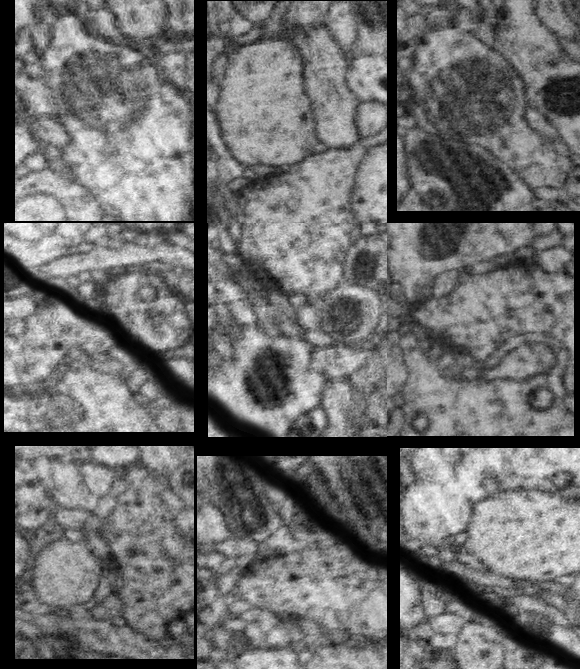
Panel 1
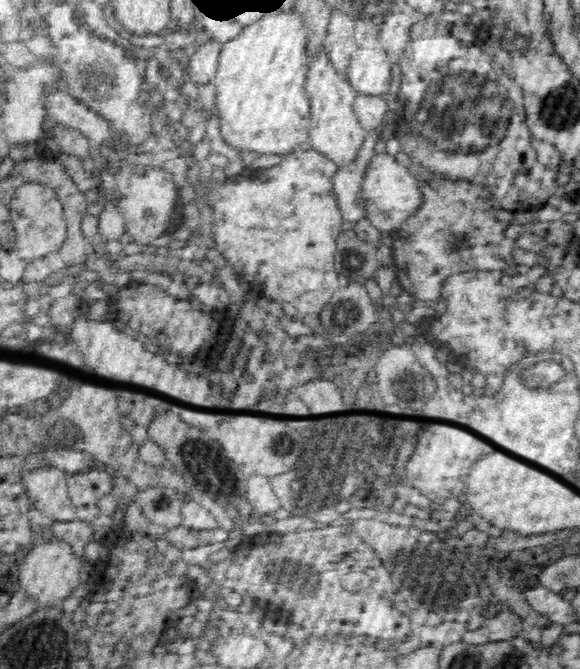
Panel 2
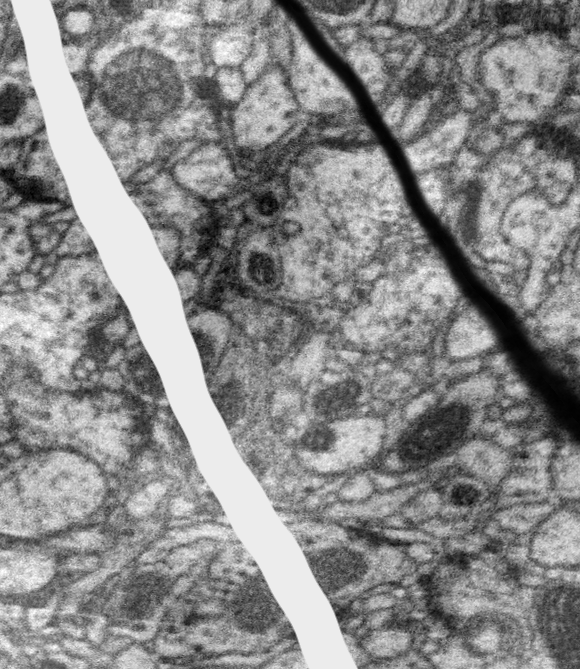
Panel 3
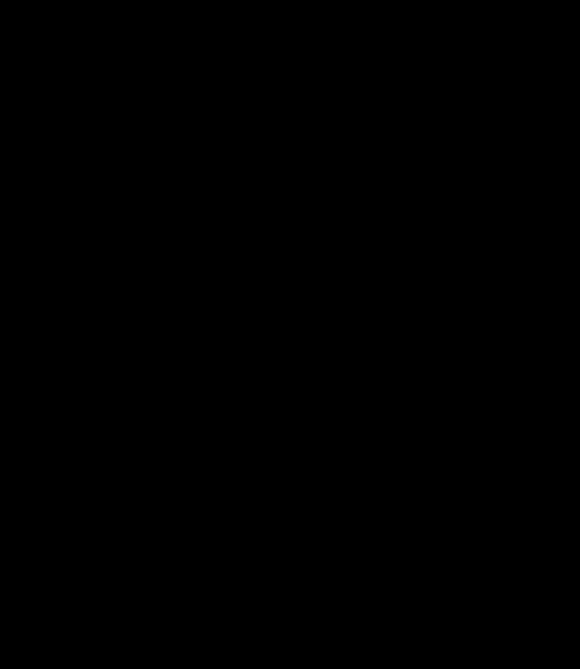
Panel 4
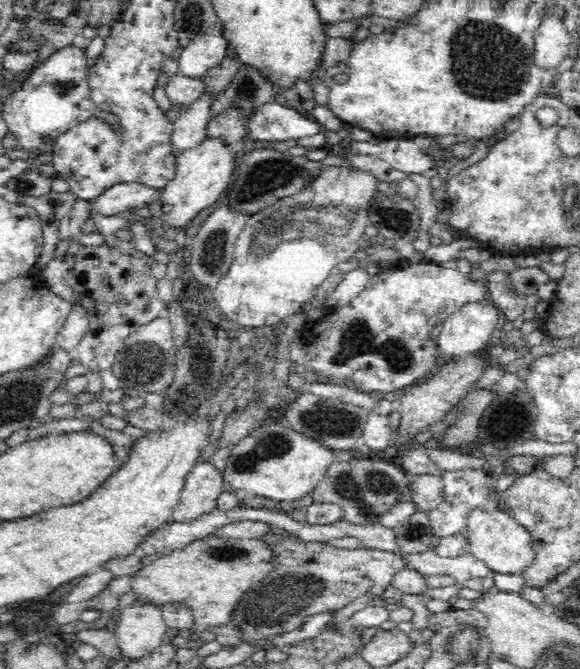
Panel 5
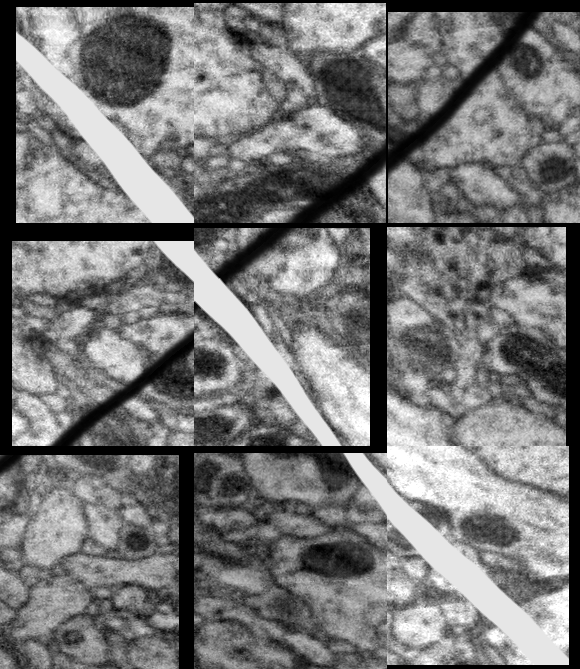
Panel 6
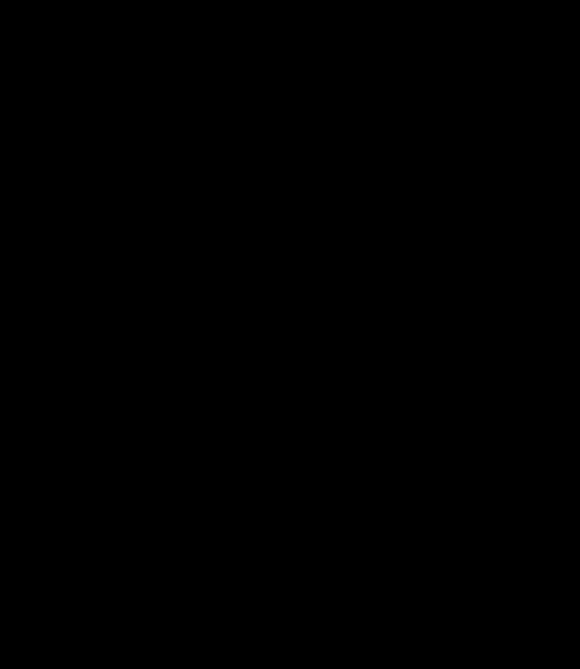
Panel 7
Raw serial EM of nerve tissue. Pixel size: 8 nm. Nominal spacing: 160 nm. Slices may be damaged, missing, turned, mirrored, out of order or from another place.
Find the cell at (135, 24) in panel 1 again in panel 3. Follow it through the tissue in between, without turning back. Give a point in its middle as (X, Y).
(423, 0)

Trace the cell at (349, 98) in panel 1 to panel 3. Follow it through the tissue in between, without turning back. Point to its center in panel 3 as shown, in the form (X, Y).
(269, 108)

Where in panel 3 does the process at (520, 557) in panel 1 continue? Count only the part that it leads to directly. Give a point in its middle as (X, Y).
(33, 497)

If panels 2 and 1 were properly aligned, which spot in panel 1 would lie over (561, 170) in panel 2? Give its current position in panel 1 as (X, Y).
(571, 152)

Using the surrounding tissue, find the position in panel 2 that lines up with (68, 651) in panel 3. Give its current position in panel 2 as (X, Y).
(497, 635)

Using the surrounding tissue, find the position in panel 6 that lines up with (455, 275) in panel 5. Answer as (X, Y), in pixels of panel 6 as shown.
(134, 318)

